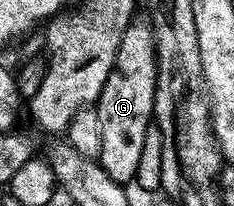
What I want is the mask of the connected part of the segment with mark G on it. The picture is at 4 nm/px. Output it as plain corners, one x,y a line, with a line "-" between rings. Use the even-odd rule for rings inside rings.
132,23
121,37
112,71
105,80
101,94
95,102
101,124
102,145
97,155
101,168
111,179
123,185
134,180
140,165
144,136
154,114
157,57
153,30
147,25

